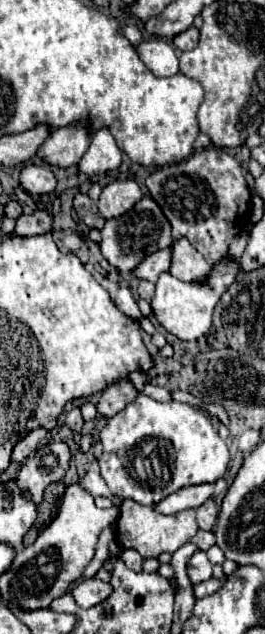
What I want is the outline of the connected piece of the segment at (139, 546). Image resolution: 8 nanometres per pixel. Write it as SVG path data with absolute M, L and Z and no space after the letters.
M123 501L116 522L116 538L123 549L135 549L141 557L157 557L161 553L175 553L197 533L195 509L185 509L177 515L161 515L153 507L137 505L135 501Z

